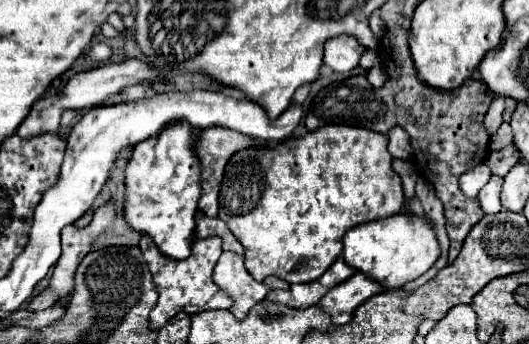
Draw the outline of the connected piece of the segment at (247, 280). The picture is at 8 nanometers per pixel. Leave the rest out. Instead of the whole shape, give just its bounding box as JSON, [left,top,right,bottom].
[214,252,290,320]

